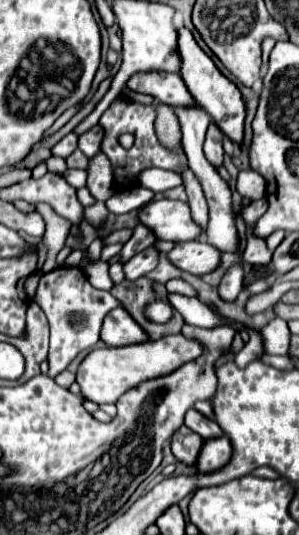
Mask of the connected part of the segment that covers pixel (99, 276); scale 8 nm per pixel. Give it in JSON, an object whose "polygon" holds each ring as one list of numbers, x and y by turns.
{"polygon":[[97,261,93,265,87,265,85,267,85,275,91,279,91,285,97,287,97,289,105,289,105,291,111,291,111,287,115,285,109,277,109,265,105,261]]}

